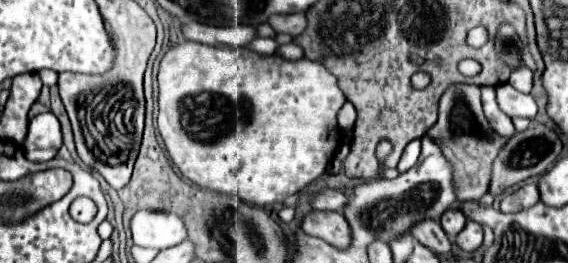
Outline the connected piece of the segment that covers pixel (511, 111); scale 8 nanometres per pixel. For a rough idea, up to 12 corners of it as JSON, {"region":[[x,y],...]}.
{"region":[[508,83],[496,87],[498,105],[508,117],[534,119],[538,105]]}

